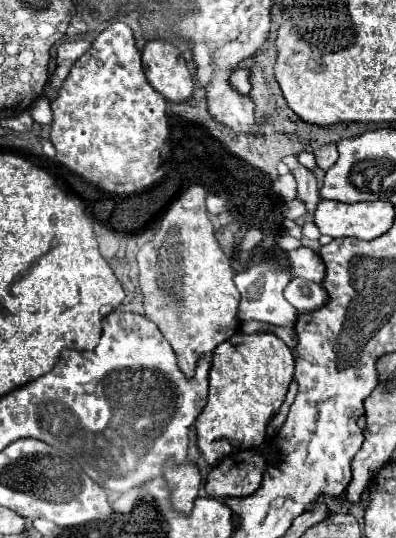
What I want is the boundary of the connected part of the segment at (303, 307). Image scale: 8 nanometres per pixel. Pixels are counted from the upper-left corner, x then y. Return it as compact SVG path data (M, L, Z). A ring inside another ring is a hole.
M296 277L296 279L292 279L286 285L284 297L300 313L308 313L308 311L320 309L326 303L328 293L324 291L324 287L320 283L314 283L314 281L306 281L306 279L298 279Z

